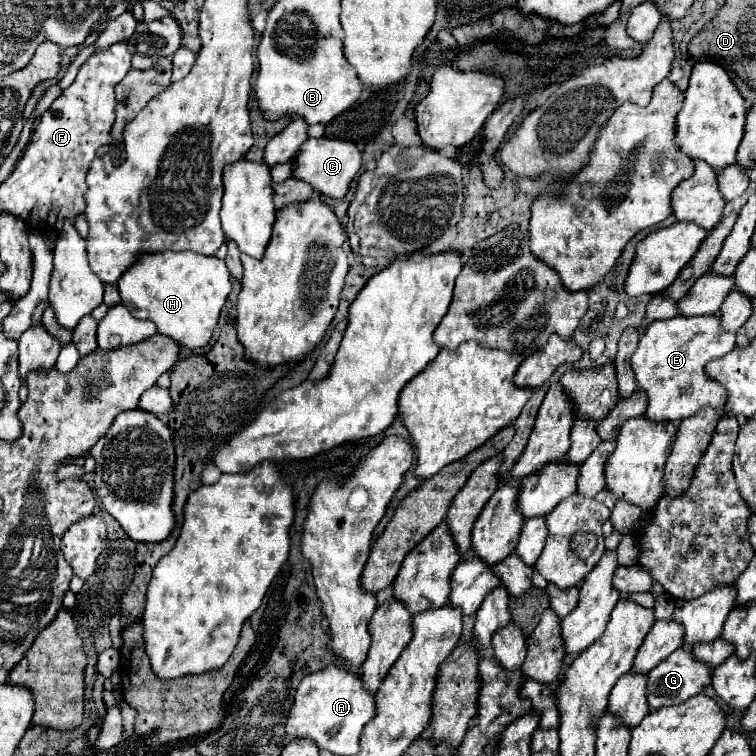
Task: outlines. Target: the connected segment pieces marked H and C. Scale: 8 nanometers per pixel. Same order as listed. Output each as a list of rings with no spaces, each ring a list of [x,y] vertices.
[[[188,250],[162,252],[158,256],[142,256],[130,272],[124,272],[118,280],[122,304],[140,320],[156,324],[158,332],[170,336],[178,346],[196,350],[204,348],[214,334],[220,318],[220,310],[232,290],[230,272],[224,260],[216,256],[204,256]]]
[[[308,138],[300,146],[300,150],[294,158],[296,170],[292,170],[292,178],[308,182],[322,196],[342,198],[342,196],[346,196],[350,182],[354,180],[354,176],[360,170],[360,158],[362,156],[352,142],[334,140],[334,138]]]

